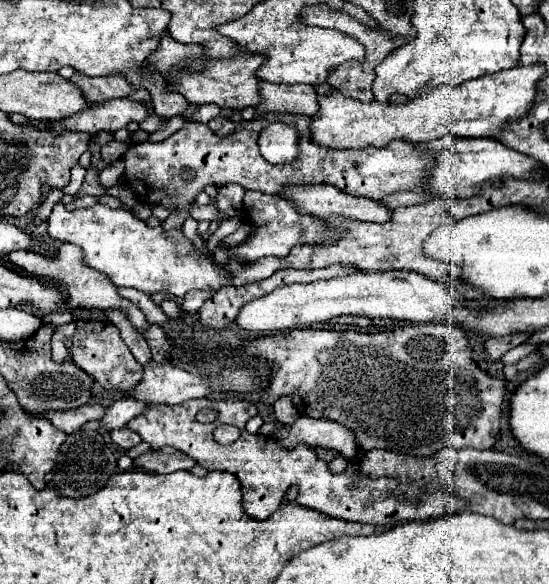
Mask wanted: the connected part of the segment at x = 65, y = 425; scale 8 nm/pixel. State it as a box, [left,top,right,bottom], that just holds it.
[46,404,106,434]

